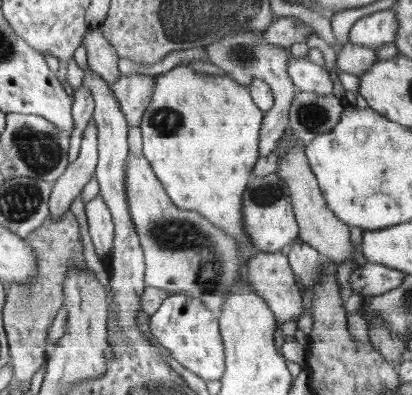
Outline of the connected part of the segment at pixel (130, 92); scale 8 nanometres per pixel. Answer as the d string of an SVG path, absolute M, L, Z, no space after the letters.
M136 75L121 76L111 89L120 101L122 112L132 128L141 126L143 116L152 100L155 77Z

